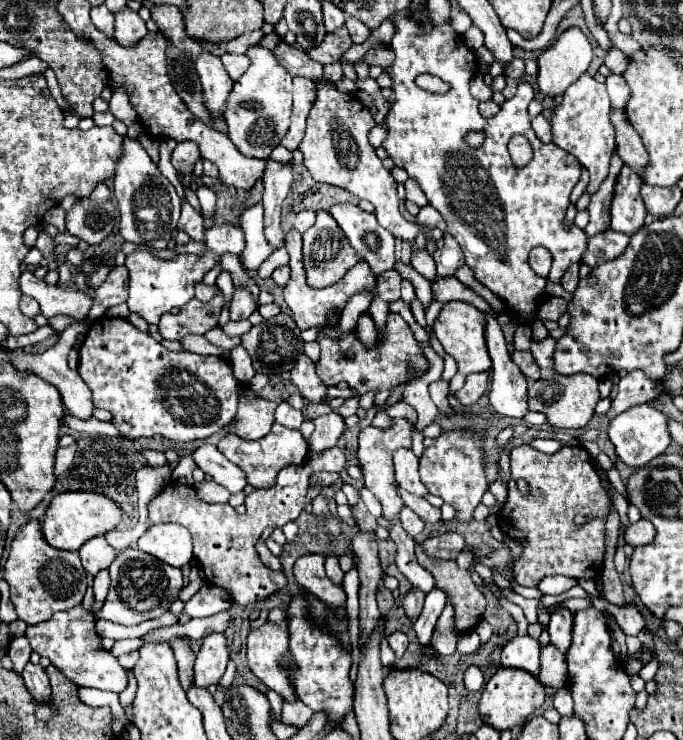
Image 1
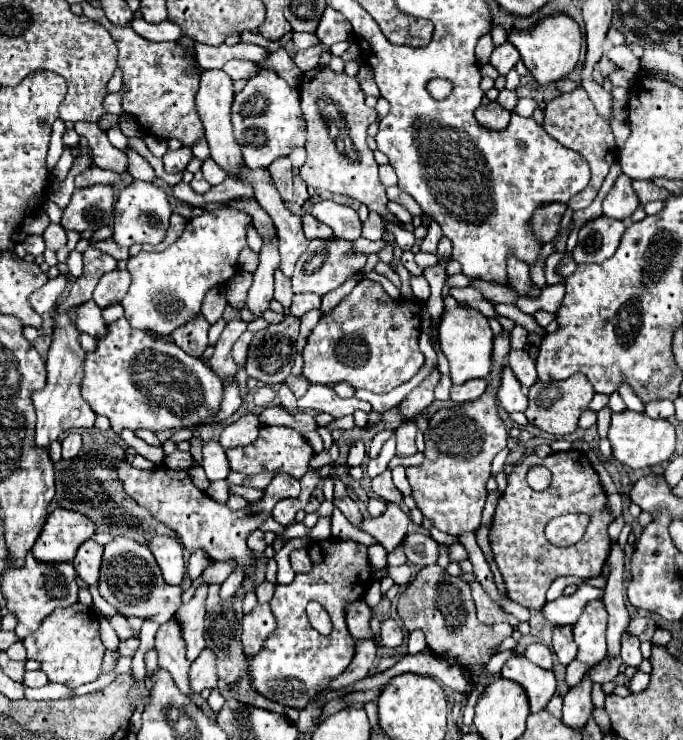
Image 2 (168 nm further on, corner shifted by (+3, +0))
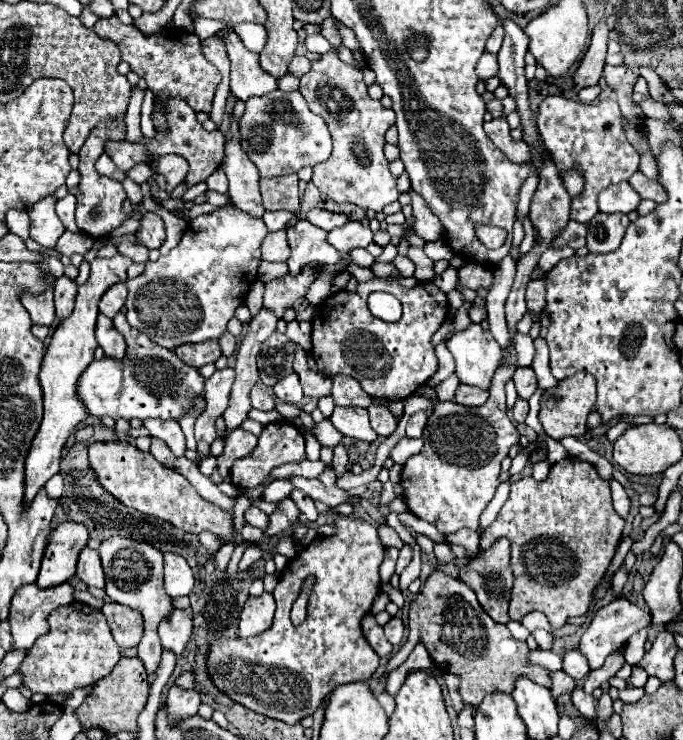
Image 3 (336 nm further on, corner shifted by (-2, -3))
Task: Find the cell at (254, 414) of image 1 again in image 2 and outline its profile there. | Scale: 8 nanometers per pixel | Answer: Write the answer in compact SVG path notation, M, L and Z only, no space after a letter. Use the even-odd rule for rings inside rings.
M246 414L240 420L228 424L220 436L222 448L234 448L234 446L248 446L258 438L260 432L260 420L258 414Z

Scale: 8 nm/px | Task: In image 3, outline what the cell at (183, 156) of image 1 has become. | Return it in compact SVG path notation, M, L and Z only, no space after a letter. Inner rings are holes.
M163 155L159 159L157 171L161 175L165 175L165 179L167 179L167 191L173 191L179 183L185 181L185 175L189 171L189 163L185 163L185 159L181 159L179 155Z

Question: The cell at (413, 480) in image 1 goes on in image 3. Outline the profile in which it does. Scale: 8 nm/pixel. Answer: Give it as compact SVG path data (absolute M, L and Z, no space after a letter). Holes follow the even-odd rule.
M425 411L415 413L415 415L409 419L409 423L407 423L407 437L409 437L409 439L421 437L423 427L425 427L425 421L427 421L427 413L425 413Z

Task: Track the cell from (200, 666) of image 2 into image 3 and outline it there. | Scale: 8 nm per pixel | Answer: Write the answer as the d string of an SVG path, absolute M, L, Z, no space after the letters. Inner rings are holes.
M173 685L169 689L167 695L167 711L169 717L187 717L187 715L195 715L197 709L201 705L201 693L193 687L193 689L183 689L179 685Z

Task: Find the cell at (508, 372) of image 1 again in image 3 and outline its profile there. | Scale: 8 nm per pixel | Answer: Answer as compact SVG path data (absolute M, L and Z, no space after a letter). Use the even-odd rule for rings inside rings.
M519 397L517 403L513 405L513 417L515 417L515 421L517 421L517 423L523 423L525 417L527 417L527 413L529 413L529 403Z

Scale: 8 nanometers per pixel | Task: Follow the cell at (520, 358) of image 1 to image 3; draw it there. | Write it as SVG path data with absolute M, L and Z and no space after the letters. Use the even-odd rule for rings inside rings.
M517 367L513 375L513 383L521 399L529 399L537 391L537 377L531 367Z

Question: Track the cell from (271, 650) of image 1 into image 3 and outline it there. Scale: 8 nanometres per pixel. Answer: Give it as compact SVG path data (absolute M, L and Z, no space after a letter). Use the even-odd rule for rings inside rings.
M263 593L261 597L249 597L239 615L239 637L255 637L265 633L273 623L275 599L271 593Z

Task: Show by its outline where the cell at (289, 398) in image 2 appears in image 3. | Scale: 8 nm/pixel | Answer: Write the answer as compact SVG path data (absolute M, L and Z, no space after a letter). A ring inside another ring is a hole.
M295 373L283 377L275 387L273 387L277 399L281 399L283 403L293 403L293 405L301 405L305 401L303 397L303 391L301 391L301 385L299 385L299 379Z

